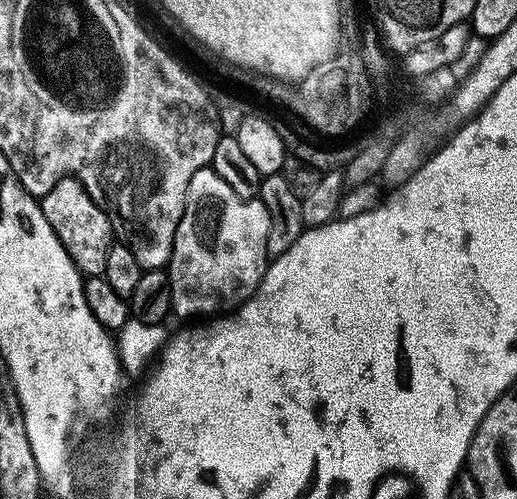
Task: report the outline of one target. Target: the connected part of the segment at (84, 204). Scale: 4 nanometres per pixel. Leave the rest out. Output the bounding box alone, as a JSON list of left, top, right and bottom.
[39,176,114,274]

